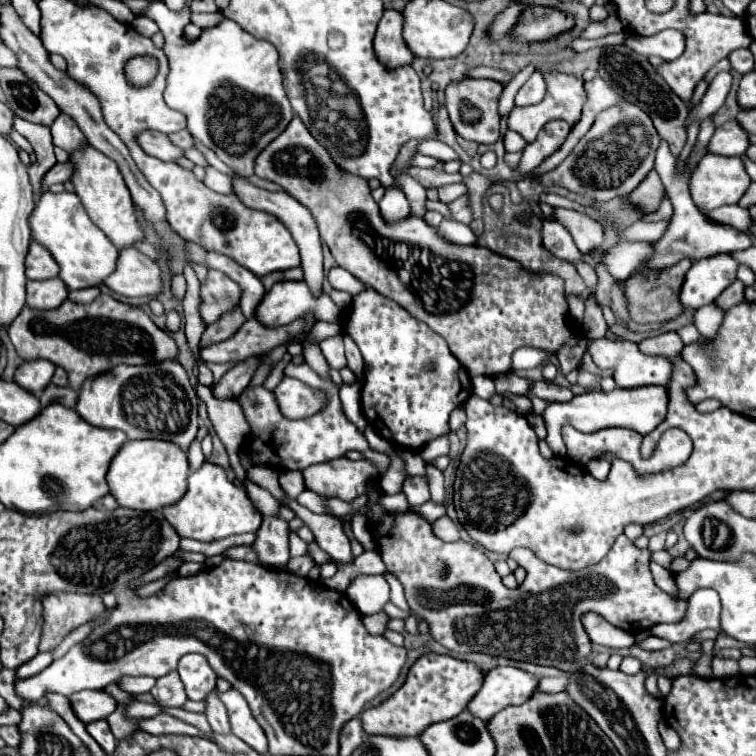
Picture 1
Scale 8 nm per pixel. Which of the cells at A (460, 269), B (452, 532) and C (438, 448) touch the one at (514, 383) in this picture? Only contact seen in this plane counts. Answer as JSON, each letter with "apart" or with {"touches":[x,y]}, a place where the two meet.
{"A":{"touches":[501,374]},"B":"apart","C":"apart"}

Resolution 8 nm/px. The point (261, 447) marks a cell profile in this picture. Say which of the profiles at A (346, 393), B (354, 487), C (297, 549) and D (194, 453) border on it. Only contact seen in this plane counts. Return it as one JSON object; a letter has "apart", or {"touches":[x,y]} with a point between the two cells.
{"A":{"touches":[346,415]},"B":{"touches":[324,461]},"C":"apart","D":"apart"}

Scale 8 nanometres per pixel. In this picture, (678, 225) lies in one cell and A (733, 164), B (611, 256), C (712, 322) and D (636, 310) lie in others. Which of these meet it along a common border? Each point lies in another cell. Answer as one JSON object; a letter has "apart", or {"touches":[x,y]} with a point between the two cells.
{"A":{"touches":[690,193]},"B":{"touches":[648,257]},"C":"apart","D":{"touches":[668,267]}}

